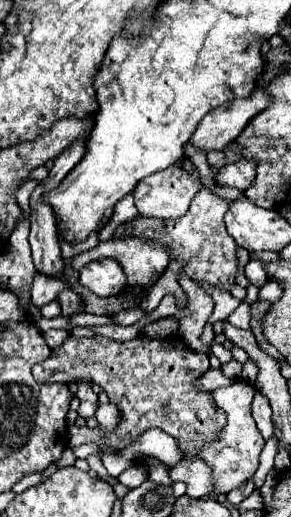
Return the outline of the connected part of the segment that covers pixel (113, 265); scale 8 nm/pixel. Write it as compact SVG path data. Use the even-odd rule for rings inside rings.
M111 258L95 260L83 266L83 270L79 272L79 282L101 298L119 296L121 288L127 288L127 278L121 264Z

